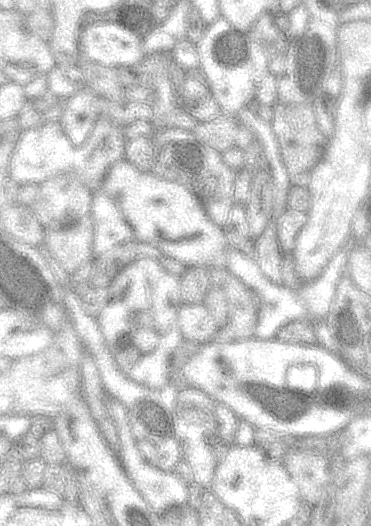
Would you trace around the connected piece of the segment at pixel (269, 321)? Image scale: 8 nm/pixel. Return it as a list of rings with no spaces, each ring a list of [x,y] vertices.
[[[349,241],[334,255],[316,279],[302,283],[297,289],[290,289],[282,284],[274,284],[264,275],[251,254],[228,247],[225,251],[225,268],[253,290],[260,300],[255,338],[276,339],[278,330],[295,320],[324,320],[329,312],[340,279],[347,273],[350,247],[351,242]]]

